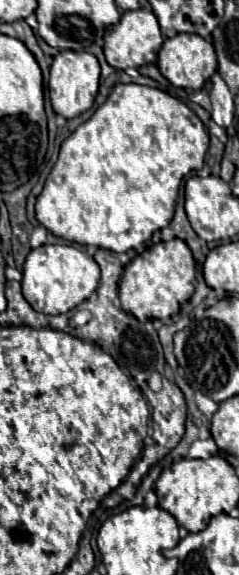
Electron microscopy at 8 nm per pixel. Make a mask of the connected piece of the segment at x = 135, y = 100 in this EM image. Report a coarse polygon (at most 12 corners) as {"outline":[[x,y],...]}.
{"outline":[[117,84],[61,144],[35,204],[117,254],[171,222],[207,130]]}

